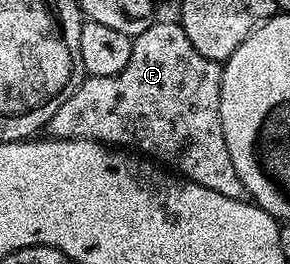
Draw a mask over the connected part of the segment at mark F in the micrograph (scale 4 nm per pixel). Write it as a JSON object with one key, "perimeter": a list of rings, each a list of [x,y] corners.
{"perimeter":[[[152,21],[145,33],[132,38],[129,62],[121,73],[111,77],[93,75],[84,78],[73,97],[69,97],[69,101],[53,113],[45,128],[46,134],[52,139],[92,139],[116,149],[134,149],[166,165],[182,178],[205,185],[205,189],[213,189],[213,193],[222,193],[234,199],[244,198],[247,190],[233,167],[229,145],[225,145],[225,129],[221,129],[222,66],[214,59],[203,57],[193,47],[193,41],[185,35],[182,23],[159,22]]]}

